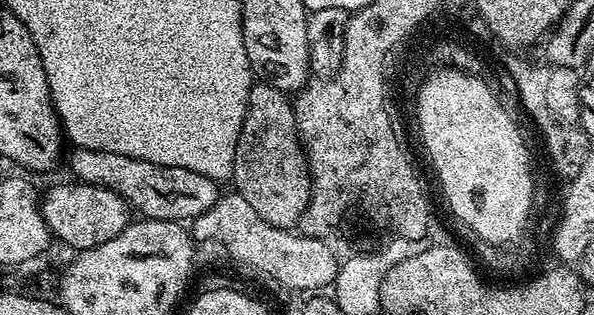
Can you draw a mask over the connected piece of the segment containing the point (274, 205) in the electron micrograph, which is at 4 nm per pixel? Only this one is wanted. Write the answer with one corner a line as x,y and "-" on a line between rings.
264,81
254,82
247,97
247,113
243,117
243,129
239,133
239,141
235,145
235,161
231,183
234,183
236,194
242,195
267,221
276,227
292,228
309,210
309,196
313,190
313,181
309,177
309,160
305,157
305,148
301,145
301,137
297,134
297,122
293,112
290,96
278,87

